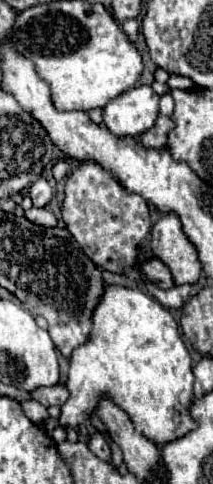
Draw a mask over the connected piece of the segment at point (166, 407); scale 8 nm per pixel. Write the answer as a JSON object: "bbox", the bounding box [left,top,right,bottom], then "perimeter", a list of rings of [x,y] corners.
{"bbox":[50,285,196,445],"perimeter":[[[106,285],[104,297],[100,297],[100,305],[96,305],[96,313],[92,313],[92,333],[88,335],[88,341],[76,347],[70,355],[70,371],[66,381],[70,399],[62,405],[60,427],[50,431],[50,437],[56,443],[62,443],[66,439],[64,429],[84,423],[96,409],[96,397],[108,397],[108,401],[116,403],[130,415],[136,429],[148,439],[156,441],[158,445],[178,439],[196,427],[196,423],[188,415],[188,407],[194,397],[192,383],[192,361],[178,333],[178,325],[168,309],[138,287]]]}

